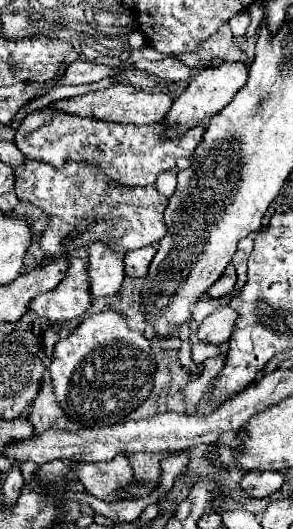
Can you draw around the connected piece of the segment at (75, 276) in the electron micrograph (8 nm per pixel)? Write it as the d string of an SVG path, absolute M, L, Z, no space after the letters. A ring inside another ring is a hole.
M84 246L70 250L70 268L66 272L66 278L54 290L50 290L50 294L36 296L30 302L30 310L50 322L80 318L92 304L86 258L88 250Z

